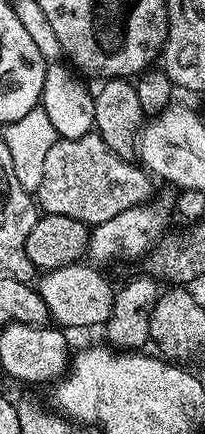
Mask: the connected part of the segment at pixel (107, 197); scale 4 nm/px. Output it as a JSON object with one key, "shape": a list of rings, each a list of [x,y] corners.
{"shape":[[[91,132],[79,138],[59,138],[56,144],[52,144],[44,159],[44,177],[40,179],[40,188],[36,191],[36,202],[42,214],[72,216],[72,220],[80,220],[93,228],[104,220],[112,220],[112,216],[120,216],[120,212],[128,208],[151,201],[149,181],[151,179],[141,165],[113,154],[102,137],[97,132]]]}

